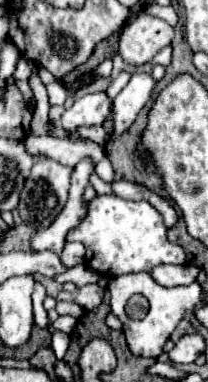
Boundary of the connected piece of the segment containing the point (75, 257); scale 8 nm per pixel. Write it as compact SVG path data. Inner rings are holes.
M66 243L64 251L62 251L62 255L60 255L60 261L62 261L62 265L66 265L68 269L84 263L84 245L82 245L82 243Z

